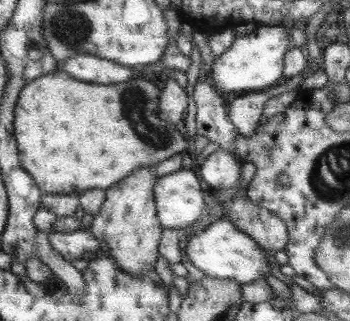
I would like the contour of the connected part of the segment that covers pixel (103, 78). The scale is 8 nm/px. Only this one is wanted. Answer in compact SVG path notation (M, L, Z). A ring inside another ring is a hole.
M87 53L67 59L58 63L58 70L67 71L68 75L87 81L87 83L101 83L101 85L111 85L111 83L125 83L133 77L133 69L123 67L115 61L107 61L101 57L91 57Z

